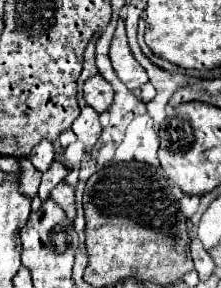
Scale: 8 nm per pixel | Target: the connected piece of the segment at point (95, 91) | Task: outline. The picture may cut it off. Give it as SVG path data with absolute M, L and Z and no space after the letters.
M99 74L89 78L83 88L85 102L95 110L95 112L105 112L113 104L113 88L107 80L103 80Z

